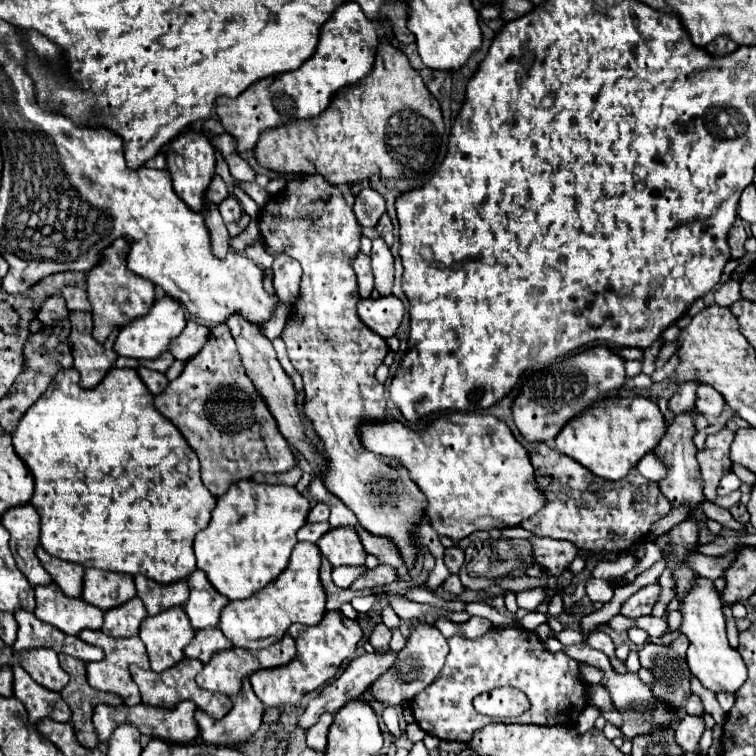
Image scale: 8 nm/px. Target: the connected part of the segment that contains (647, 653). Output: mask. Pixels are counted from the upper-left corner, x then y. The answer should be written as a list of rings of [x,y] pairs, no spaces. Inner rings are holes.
[[[646,644],[638,650],[640,664],[650,668],[654,674],[652,692],[654,698],[672,706],[682,708],[690,692],[690,678],[692,672],[684,658],[680,658],[672,644]]]

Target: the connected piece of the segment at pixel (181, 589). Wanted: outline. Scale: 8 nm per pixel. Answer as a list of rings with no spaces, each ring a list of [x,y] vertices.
[[[134,576],[134,582],[136,582],[138,598],[144,602],[150,616],[174,606],[184,606],[186,596],[190,596],[190,590],[186,588],[186,580],[180,580],[176,584],[158,584],[146,576]]]

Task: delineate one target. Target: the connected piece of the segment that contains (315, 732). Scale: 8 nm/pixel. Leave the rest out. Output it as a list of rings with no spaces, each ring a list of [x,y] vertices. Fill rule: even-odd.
[[[322,714],[320,720],[306,732],[306,742],[308,748],[316,750],[316,752],[324,752],[326,744],[328,744],[328,728],[332,724],[332,714]]]

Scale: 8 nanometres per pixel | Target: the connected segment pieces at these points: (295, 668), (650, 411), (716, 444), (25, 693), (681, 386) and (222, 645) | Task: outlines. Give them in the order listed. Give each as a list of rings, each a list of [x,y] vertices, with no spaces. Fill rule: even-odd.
[[[328,610],[318,626],[302,628],[302,624],[292,624],[288,632],[296,642],[296,658],[286,666],[258,670],[250,676],[252,688],[264,706],[296,706],[304,694],[324,686],[330,678],[334,678],[340,664],[356,650],[358,640],[362,638],[360,626],[342,616],[340,610]]]
[[[610,398],[570,420],[556,438],[556,448],[606,480],[622,480],[666,434],[666,420],[648,398]]]
[[[726,428],[720,430],[718,434],[710,434],[706,436],[706,446],[696,456],[700,462],[700,470],[702,470],[704,494],[706,494],[706,500],[710,502],[718,498],[716,488],[718,488],[720,478],[732,470],[732,462],[728,458],[732,438],[734,434],[728,432]]]
[[[14,668],[14,696],[26,706],[30,722],[38,724],[44,718],[52,718],[56,722],[70,722],[72,712],[70,706],[62,700],[58,692],[50,692],[34,680],[22,668]]]
[[[682,380],[678,382],[678,392],[670,398],[670,410],[674,414],[686,412],[694,406],[694,392],[696,392],[698,384],[694,384],[694,380]]]
[[[218,626],[214,628],[202,628],[202,630],[196,630],[196,636],[194,640],[186,646],[186,656],[188,658],[196,658],[200,660],[202,664],[208,664],[208,660],[214,656],[214,652],[220,652],[220,650],[230,650],[232,644],[224,638],[224,634],[220,632]]]

